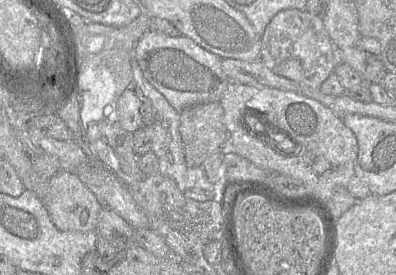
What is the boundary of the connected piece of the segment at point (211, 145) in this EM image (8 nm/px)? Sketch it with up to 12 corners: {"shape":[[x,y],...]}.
{"shape":[[219,102],[180,112],[188,166],[202,166],[227,140]]}

